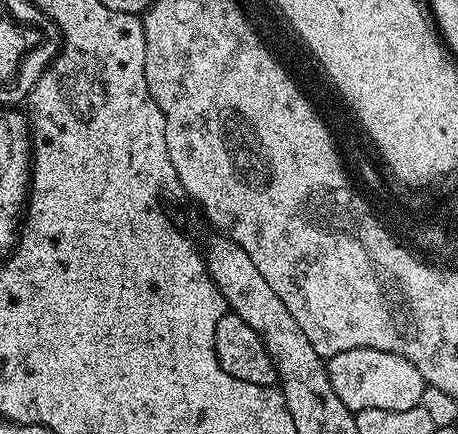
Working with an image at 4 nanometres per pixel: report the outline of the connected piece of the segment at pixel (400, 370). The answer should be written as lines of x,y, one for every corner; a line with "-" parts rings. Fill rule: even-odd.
347,349
347,353
330,355
327,359
331,385
339,393
339,401
356,413
363,409
402,411
418,406
427,392
425,379
409,359
379,349

